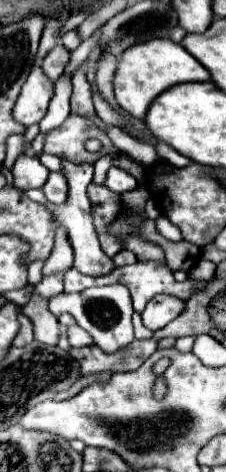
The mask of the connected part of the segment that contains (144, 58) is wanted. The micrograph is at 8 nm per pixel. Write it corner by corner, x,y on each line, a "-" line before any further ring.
150,39
148,43
138,43
132,47
132,51
124,51
124,57
120,57
120,65
116,71
116,101
124,111
134,115
136,119
144,119
148,113
150,103
164,93
166,89
190,83
190,81
208,81
210,73
192,57
184,47
170,39

